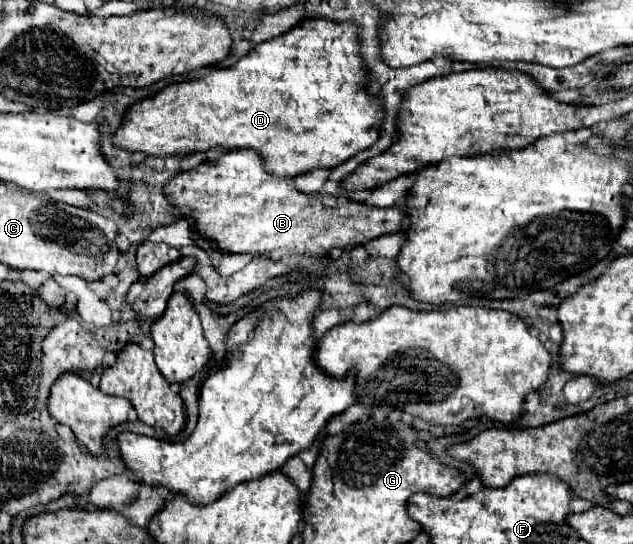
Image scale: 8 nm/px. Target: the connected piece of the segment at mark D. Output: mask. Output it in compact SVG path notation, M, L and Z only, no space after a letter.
M303 19L287 33L259 43L235 65L213 69L203 79L173 83L157 95L133 103L123 123L113 133L113 145L125 151L139 151L151 157L179 153L205 153L215 147L253 149L265 159L265 171L281 177L297 177L313 169L331 169L349 157L371 147L379 137L383 109L367 89L367 69L359 57L357 27L337 25L329 19Z

